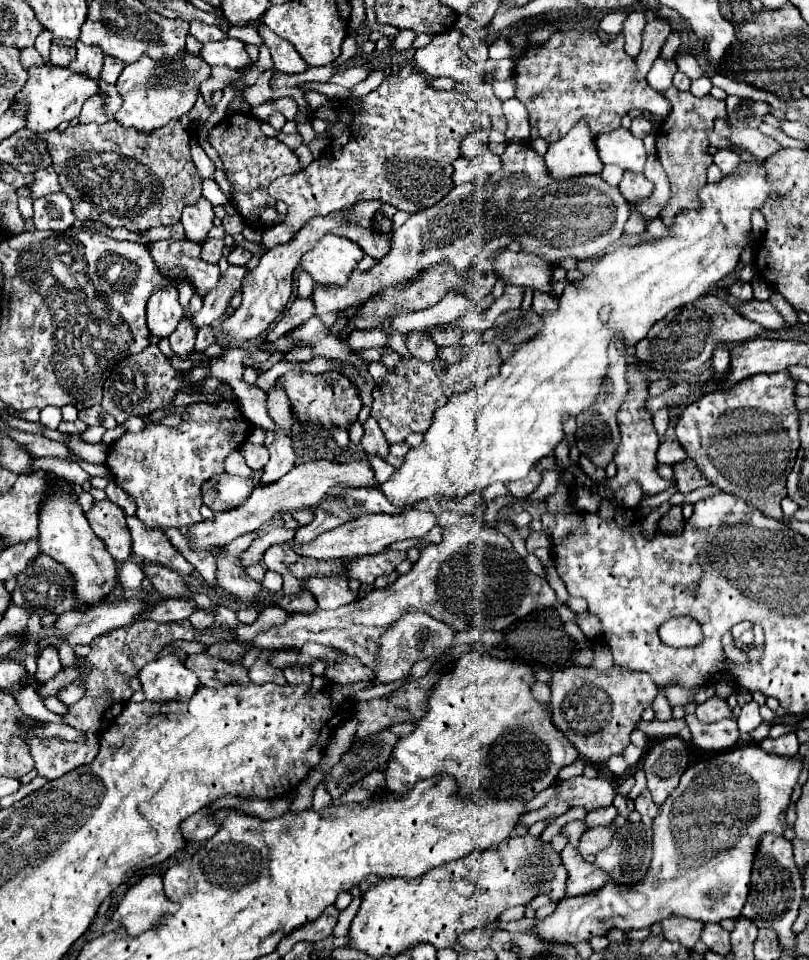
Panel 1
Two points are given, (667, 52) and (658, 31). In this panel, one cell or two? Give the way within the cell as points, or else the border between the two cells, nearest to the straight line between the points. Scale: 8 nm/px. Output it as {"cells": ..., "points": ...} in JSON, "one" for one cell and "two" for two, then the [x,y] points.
{"cells":"two","points":[[661,55],[662,48],[664,47],[664,44],[666,43],[666,40],[668,39],[670,32],[673,30],[674,25]]}

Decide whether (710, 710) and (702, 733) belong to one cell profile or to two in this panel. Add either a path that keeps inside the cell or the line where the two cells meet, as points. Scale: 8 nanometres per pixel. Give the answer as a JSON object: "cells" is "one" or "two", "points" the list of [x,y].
{"cells":"two","points":[[698,705],[696,708],[696,716],[698,720],[700,720],[700,722],[716,723],[720,722],[720,720],[725,719],[735,720]]}

